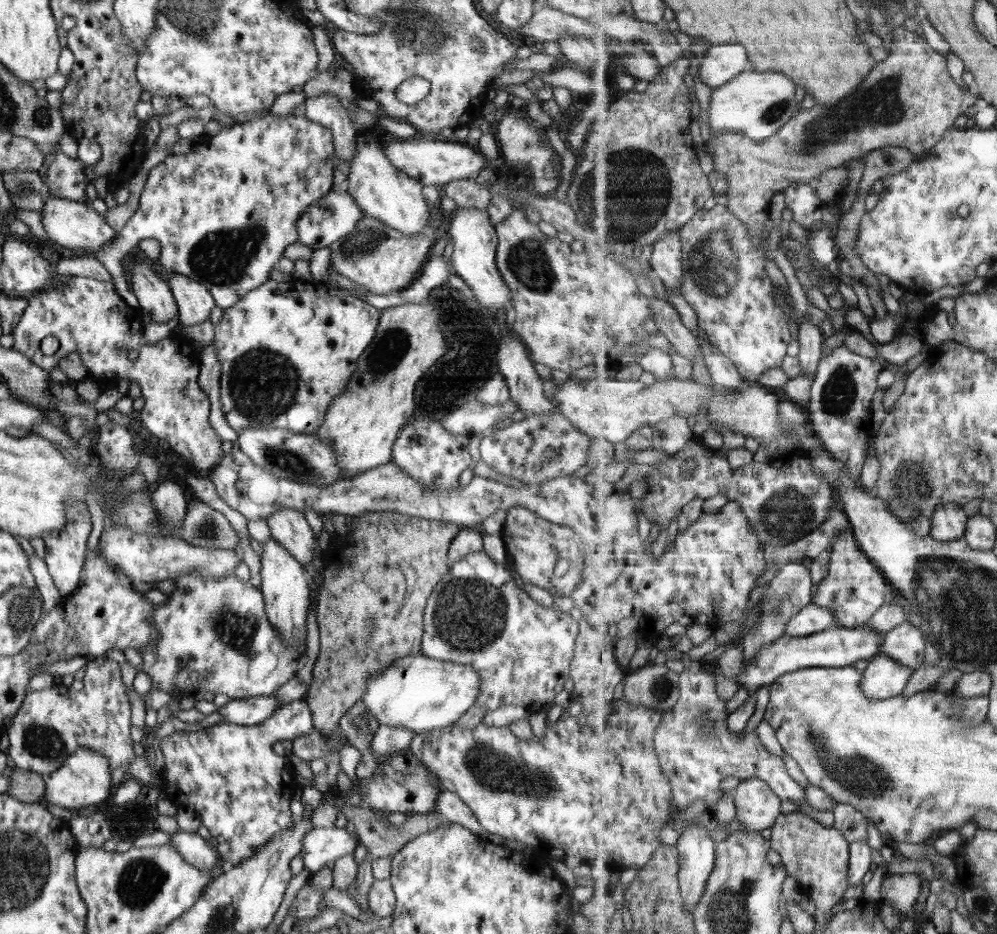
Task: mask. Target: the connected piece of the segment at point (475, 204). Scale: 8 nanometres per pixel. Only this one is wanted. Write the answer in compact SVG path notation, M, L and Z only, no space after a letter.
M462 178L452 180L442 189L442 195L446 195L455 201L459 208L478 208L484 210L490 204L492 193L487 188L481 187L474 178Z

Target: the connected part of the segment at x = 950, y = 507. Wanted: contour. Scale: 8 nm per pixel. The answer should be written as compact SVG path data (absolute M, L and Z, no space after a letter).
M960 503L938 505L930 534L943 541L966 538L970 517L968 510L964 510Z

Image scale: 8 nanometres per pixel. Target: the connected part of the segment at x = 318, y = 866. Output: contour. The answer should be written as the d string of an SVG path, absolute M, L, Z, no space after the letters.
M314 828L302 842L300 856L306 869L321 871L328 862L334 862L358 848L359 837L345 828Z

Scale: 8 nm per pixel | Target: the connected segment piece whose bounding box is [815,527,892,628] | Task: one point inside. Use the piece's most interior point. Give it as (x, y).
(857, 588)

